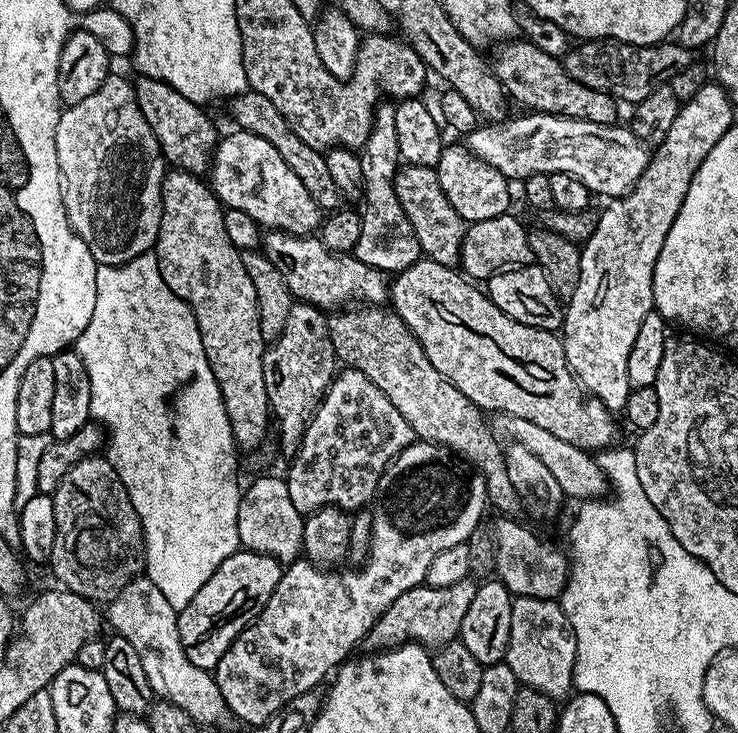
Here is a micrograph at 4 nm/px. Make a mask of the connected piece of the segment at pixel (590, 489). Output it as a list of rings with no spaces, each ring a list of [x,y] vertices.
[[[500,414],[491,421],[490,427],[501,441],[526,446],[530,454],[541,459],[546,470],[554,474],[554,482],[558,482],[565,497],[572,499],[573,496],[576,502],[583,502],[603,497],[609,491],[610,481],[604,469],[601,468],[599,459],[591,451],[574,446],[570,442],[562,442],[562,438],[550,434],[550,430],[542,430],[542,426],[534,426],[534,422],[526,422],[526,418]]]

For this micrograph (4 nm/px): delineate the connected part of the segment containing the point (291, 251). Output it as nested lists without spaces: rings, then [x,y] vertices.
[[[268,230],[262,236],[262,251],[270,262],[274,262],[288,291],[297,301],[313,304],[321,310],[340,310],[353,302],[364,306],[389,303],[390,280],[385,273],[374,266],[366,266],[366,262],[358,262],[354,254],[331,252],[315,235],[295,236],[289,232]]]

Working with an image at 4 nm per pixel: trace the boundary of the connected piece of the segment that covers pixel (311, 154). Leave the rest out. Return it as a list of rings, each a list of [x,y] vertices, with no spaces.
[[[249,90],[231,97],[230,104],[232,104],[232,120],[236,123],[233,125],[239,131],[258,134],[258,138],[266,138],[266,142],[270,142],[270,146],[274,146],[274,150],[278,150],[278,154],[282,154],[282,162],[286,162],[286,166],[290,166],[290,170],[294,170],[294,174],[298,174],[302,186],[306,186],[306,190],[310,190],[310,198],[314,198],[314,202],[318,202],[321,210],[336,210],[341,207],[342,197],[340,191],[334,186],[334,178],[330,178],[330,170],[326,170],[324,152],[306,146],[306,142],[302,142],[302,138],[298,138],[298,134],[294,134],[294,130],[286,122],[286,118],[282,118],[282,114],[278,114],[274,102],[270,102],[270,98],[266,98],[266,94],[258,94]]]

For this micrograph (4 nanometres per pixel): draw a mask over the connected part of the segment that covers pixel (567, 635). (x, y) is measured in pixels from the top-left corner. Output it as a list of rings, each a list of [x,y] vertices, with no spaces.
[[[517,596],[512,601],[512,613],[510,614],[510,642],[503,658],[503,663],[514,670],[521,685],[525,688],[533,688],[550,699],[560,702],[573,691],[572,671],[576,661],[576,635],[572,633],[572,627],[568,624],[566,614],[561,610],[555,600],[543,600],[542,598],[526,598]]]

